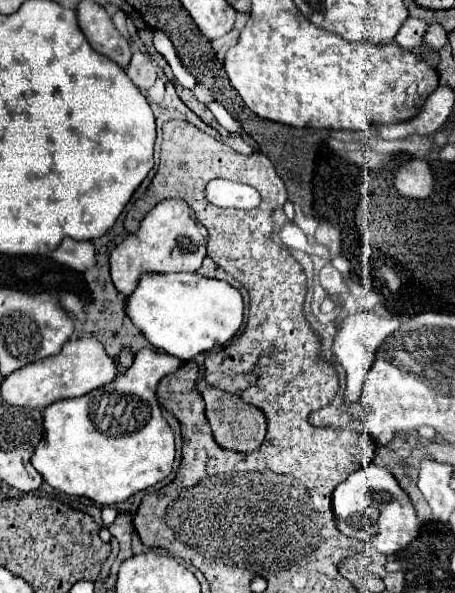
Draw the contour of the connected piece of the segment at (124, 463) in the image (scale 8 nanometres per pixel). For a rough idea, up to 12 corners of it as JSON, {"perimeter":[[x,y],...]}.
{"perimeter":[[139,350],[105,388],[57,400],[33,468],[103,506],[161,482],[175,442]]}

